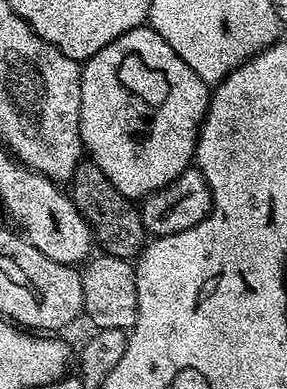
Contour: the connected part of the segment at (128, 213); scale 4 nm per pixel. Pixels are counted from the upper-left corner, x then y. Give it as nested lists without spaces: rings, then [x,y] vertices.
[[[81,160],[76,165],[70,179],[70,197],[78,212],[82,212],[82,216],[88,221],[95,245],[103,253],[132,260],[144,249],[146,231],[140,206],[133,199],[122,196],[122,192],[118,192],[118,188],[110,184],[110,176],[106,176],[106,172],[102,172],[96,162]]]

